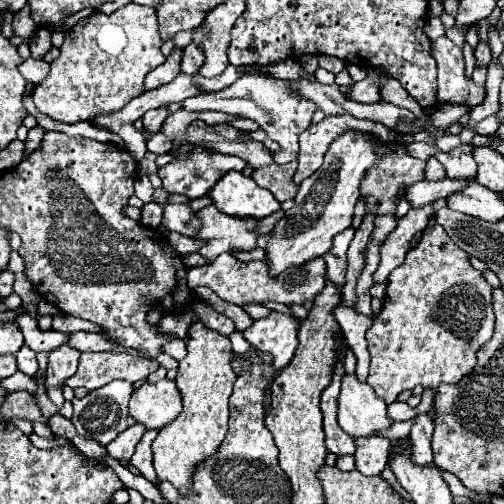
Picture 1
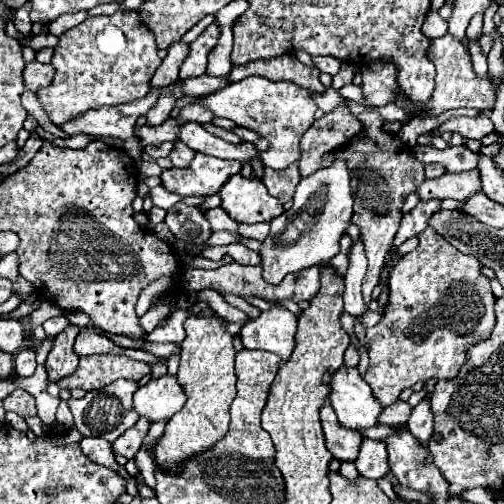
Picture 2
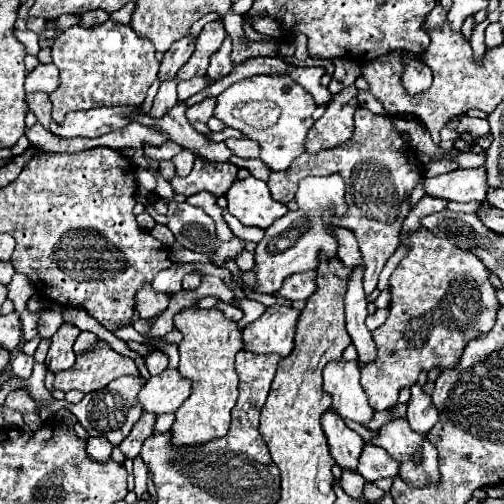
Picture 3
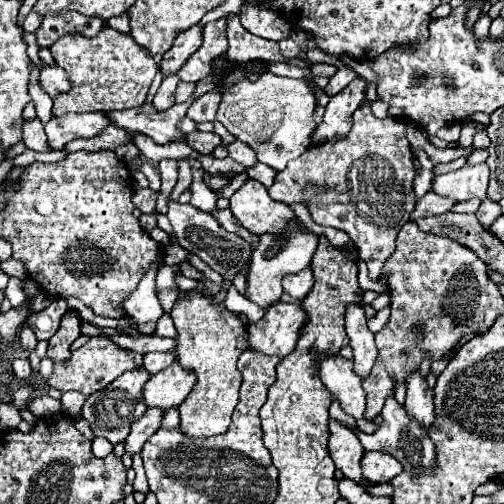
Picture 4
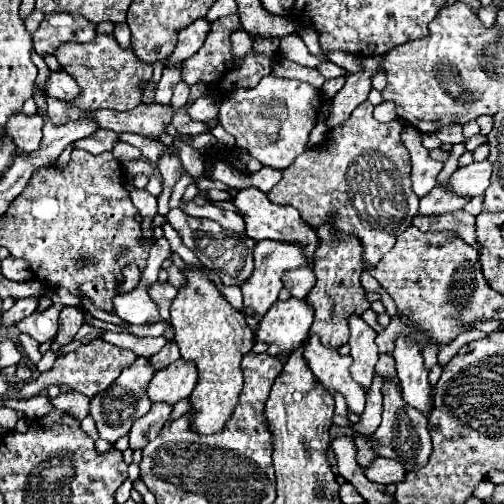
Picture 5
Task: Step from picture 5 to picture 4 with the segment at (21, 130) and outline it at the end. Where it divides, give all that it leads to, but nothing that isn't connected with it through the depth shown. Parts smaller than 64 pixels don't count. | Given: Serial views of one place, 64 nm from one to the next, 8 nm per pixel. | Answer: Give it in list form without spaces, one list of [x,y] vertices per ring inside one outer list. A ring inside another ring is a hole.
[[[34,118],[32,122],[24,122],[22,132],[24,132],[22,140],[30,150],[52,152],[52,146],[50,146],[50,142],[46,138],[46,132],[44,132],[44,124],[38,118]]]

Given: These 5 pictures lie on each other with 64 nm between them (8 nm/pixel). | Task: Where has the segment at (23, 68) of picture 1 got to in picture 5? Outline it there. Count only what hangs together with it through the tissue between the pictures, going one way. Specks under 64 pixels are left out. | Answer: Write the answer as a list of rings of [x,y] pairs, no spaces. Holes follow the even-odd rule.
[[[64,70],[50,72],[46,80],[46,94],[58,100],[72,100],[80,94],[80,88],[72,76],[68,76]]]

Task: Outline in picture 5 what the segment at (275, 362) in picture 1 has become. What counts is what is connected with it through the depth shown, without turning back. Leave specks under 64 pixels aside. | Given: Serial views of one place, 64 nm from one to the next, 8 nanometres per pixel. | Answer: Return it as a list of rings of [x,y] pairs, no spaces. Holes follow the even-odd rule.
[[[278,300],[260,320],[254,338],[268,346],[268,354],[278,356],[296,350],[304,342],[312,320],[314,312],[304,300]]]

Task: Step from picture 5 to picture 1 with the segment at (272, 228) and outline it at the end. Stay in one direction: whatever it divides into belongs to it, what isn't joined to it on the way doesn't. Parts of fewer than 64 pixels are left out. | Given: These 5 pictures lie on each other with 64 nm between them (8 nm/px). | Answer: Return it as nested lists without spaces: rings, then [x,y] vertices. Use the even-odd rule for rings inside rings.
[[[226,172],[208,192],[208,198],[216,208],[234,216],[264,218],[280,210],[280,202],[264,188],[260,188],[250,176],[242,172]]]

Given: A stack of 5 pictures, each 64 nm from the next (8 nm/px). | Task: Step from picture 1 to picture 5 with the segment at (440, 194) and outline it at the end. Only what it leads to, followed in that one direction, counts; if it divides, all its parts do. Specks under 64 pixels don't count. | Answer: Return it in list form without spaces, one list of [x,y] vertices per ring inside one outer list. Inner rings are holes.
[[[488,160],[472,162],[470,166],[458,168],[444,184],[438,186],[448,188],[458,196],[468,196],[468,198],[482,196],[490,186],[490,174],[492,174],[492,164]]]

